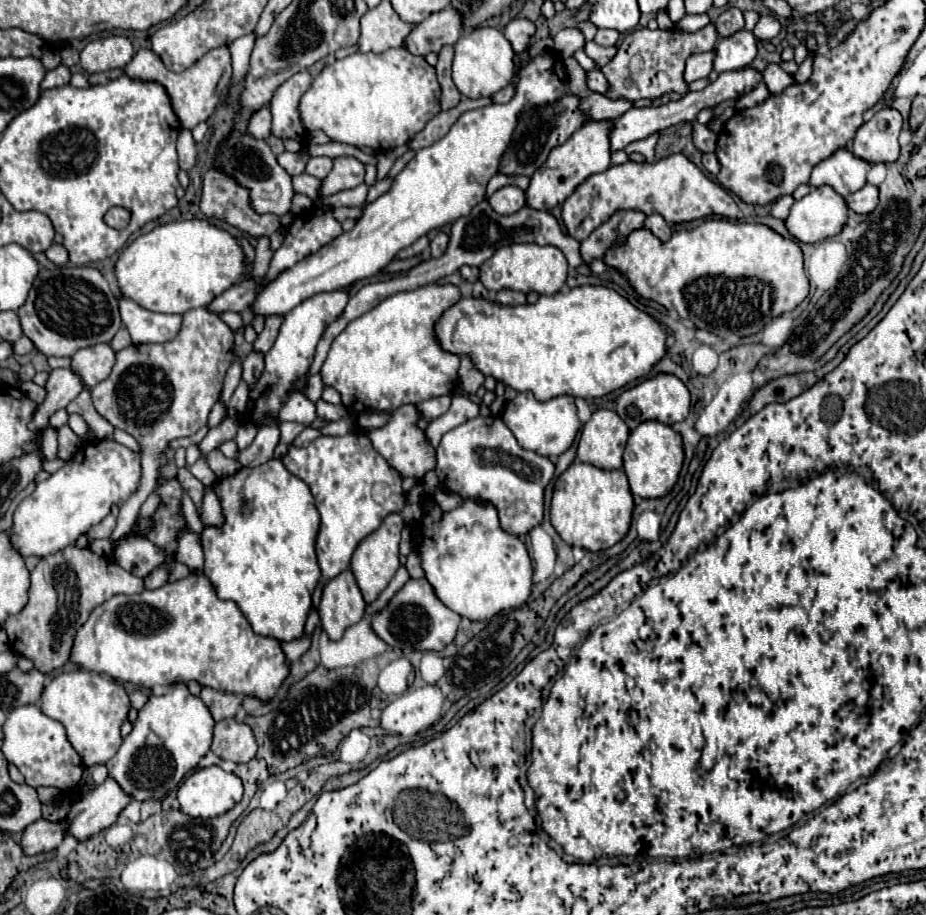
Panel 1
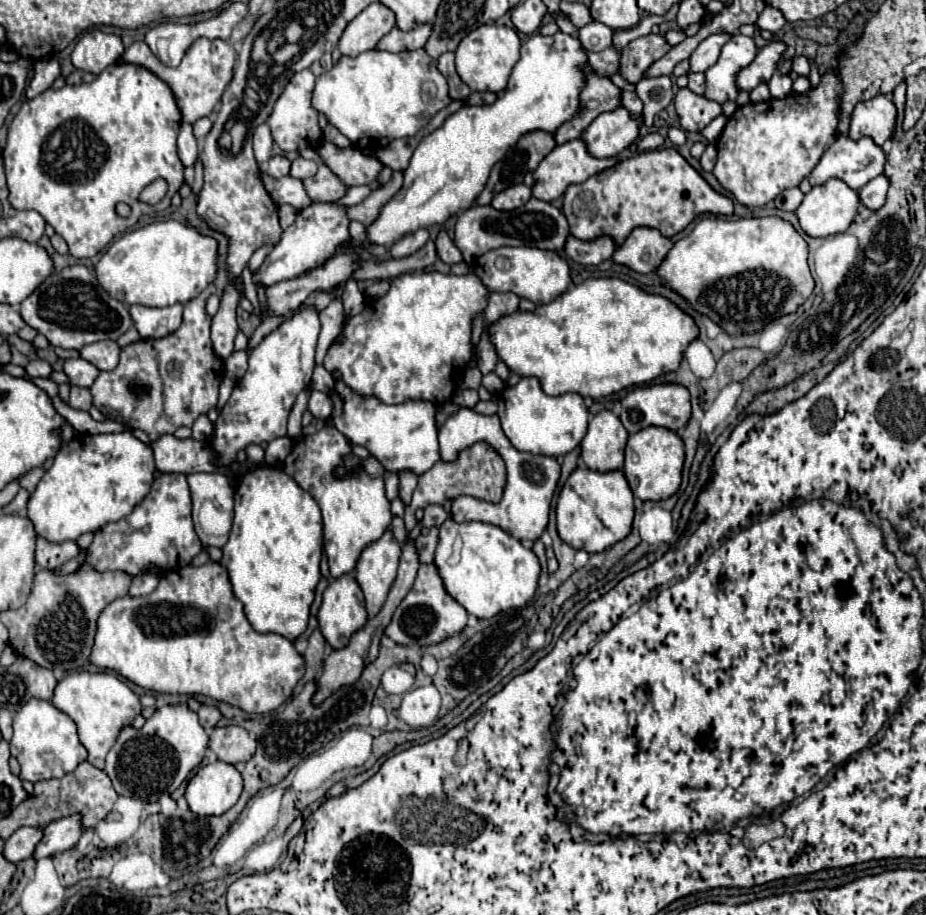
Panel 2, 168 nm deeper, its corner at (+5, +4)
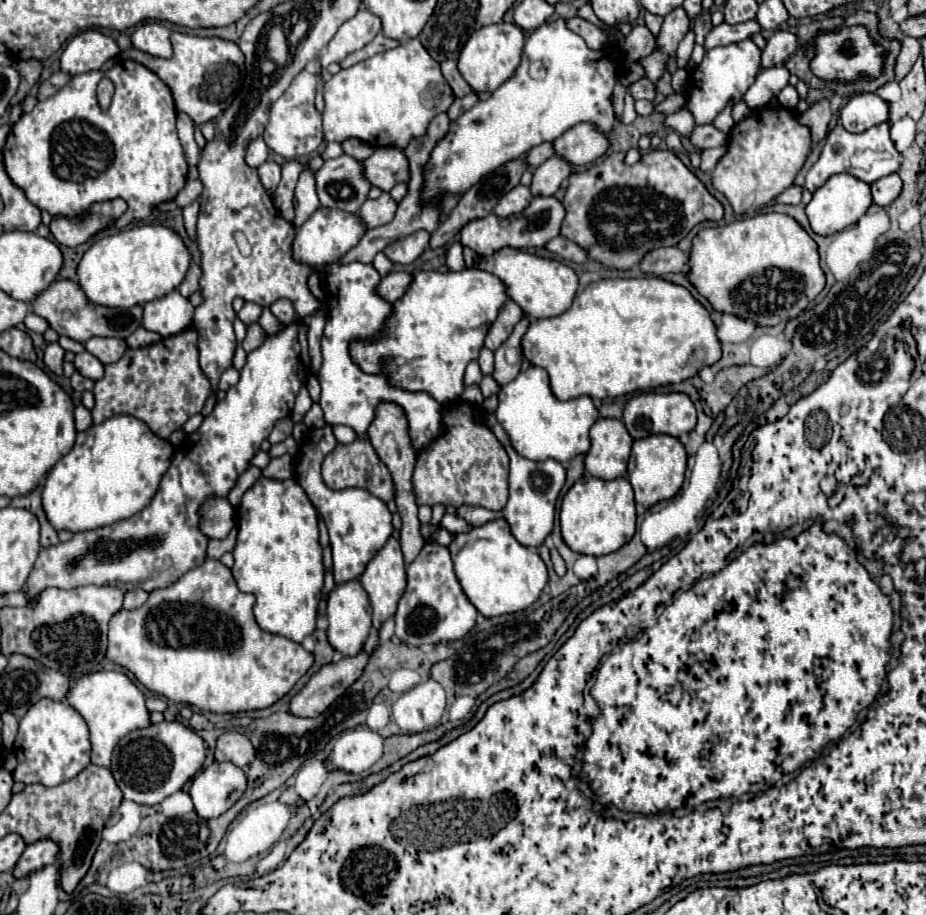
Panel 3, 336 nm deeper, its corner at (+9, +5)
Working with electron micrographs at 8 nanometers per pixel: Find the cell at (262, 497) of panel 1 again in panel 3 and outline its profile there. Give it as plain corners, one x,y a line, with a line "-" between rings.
260,476
254,486
242,496
236,508
238,518
238,540
234,546
232,574
240,592
254,594
254,618
264,632
286,636
294,642
302,642
304,636
316,628
316,608
320,590
324,584
322,548
318,544
318,510
310,504
306,492
294,478
274,480

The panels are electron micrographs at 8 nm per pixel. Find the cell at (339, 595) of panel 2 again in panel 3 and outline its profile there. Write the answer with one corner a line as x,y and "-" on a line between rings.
350,580
344,584
338,584
330,596
328,596
328,610
326,610
326,618
328,618
328,642
332,644
332,648
344,656
354,656
362,650
370,628
372,628
372,610
370,610
370,600
366,590
362,588
362,584
358,580

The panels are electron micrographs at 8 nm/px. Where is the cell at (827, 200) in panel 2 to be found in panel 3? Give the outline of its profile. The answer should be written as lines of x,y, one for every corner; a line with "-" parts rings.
836,174
830,180
826,180
826,184
812,194
812,200
806,204
806,216
808,216
810,228
816,234
828,236
828,234
836,234
836,232
844,230
846,226
856,224
860,220
860,216
866,214
870,204
872,204
870,184
860,182
858,178
854,178
850,174

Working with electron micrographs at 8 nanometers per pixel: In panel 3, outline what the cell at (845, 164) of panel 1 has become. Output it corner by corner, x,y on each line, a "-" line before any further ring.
888,122
886,124
878,124
878,126
872,126
868,128
866,132
862,134
850,134
846,132
842,126
836,126
828,138
826,138
826,144
822,148
822,154
818,158
818,162
808,170
806,174
806,188
810,192
814,192
816,188
820,188
830,176
834,174
850,174
866,184
872,184
876,182
878,178
882,176
888,176
892,172
896,172
900,168
900,154
896,152
890,136
888,136

